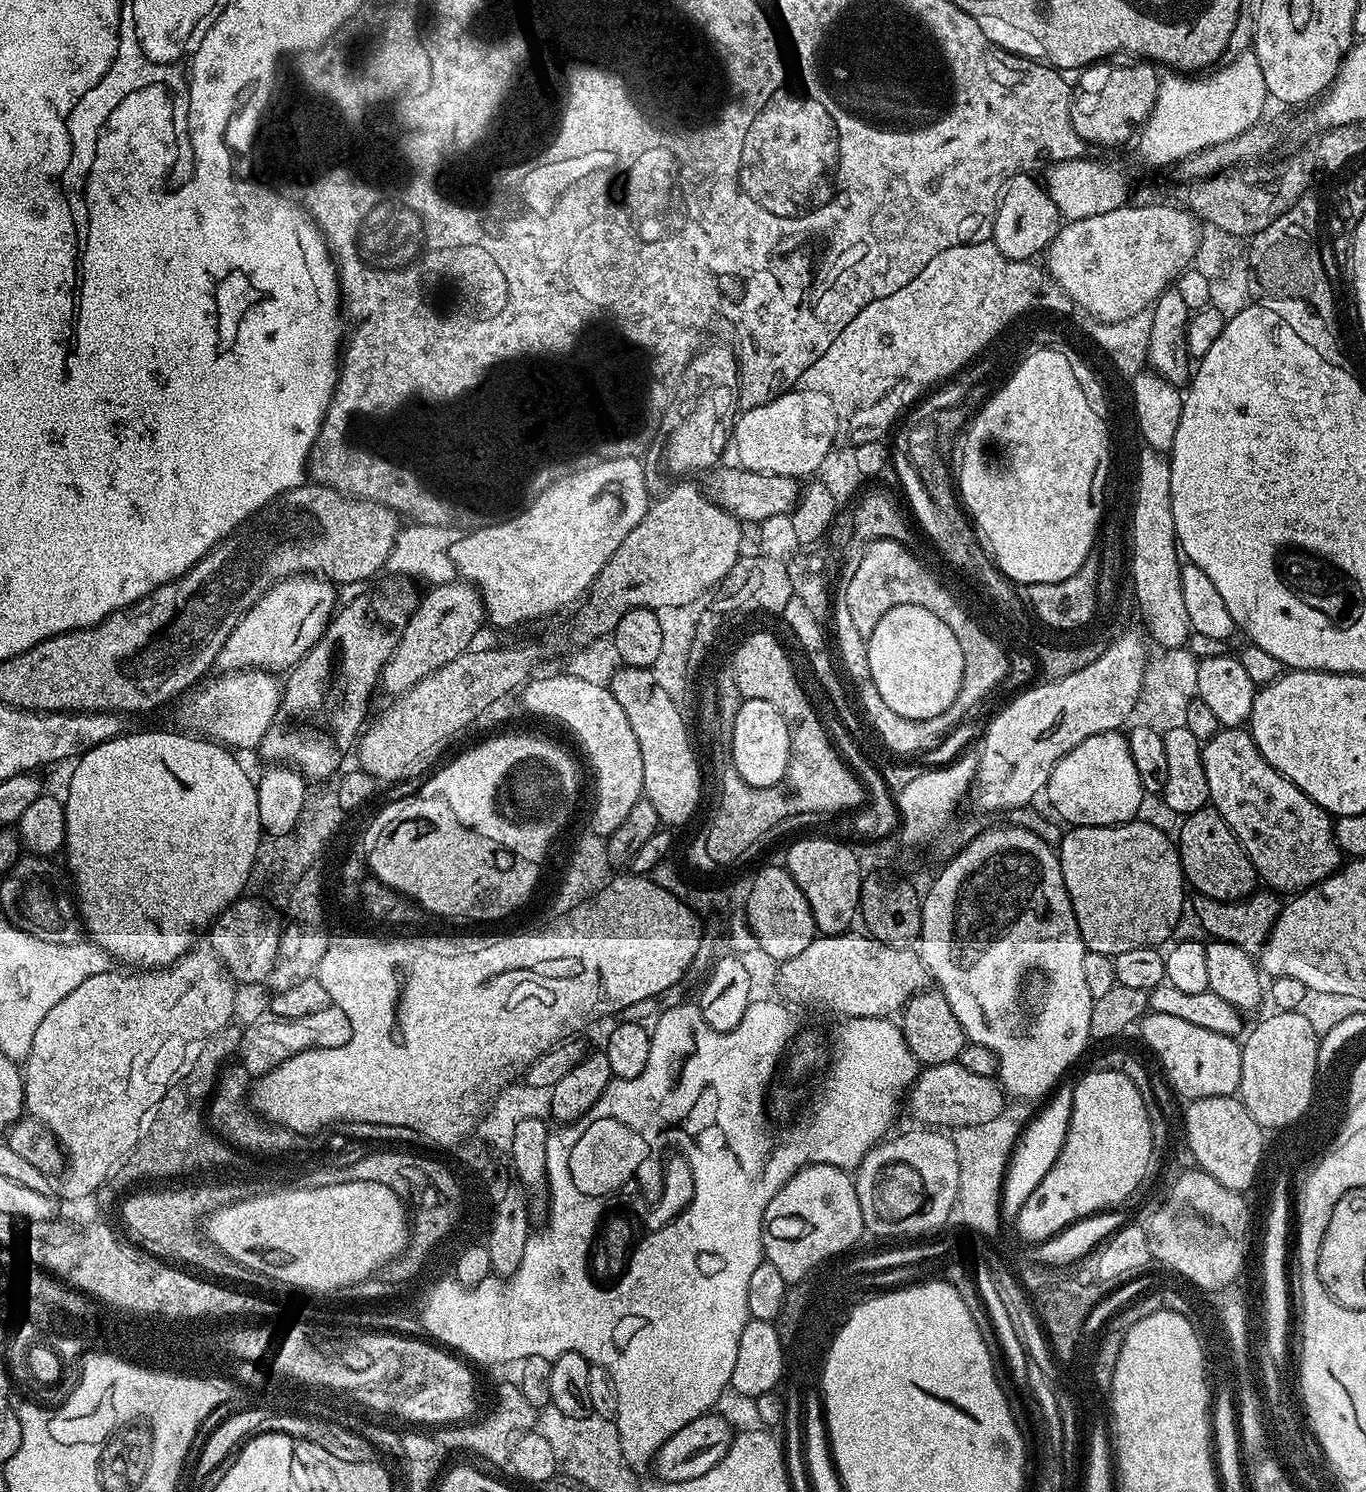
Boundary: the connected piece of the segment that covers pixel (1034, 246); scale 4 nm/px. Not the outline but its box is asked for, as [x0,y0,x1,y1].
[991,174,1061,261]

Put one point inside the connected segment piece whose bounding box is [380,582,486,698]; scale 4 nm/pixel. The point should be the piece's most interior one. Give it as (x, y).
(442, 624)

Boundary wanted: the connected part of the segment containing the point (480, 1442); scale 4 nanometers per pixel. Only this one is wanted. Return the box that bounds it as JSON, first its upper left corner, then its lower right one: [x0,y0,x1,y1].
[437,1379,540,1467]

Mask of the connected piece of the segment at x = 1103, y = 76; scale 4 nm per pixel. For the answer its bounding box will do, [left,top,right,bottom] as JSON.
[1070,62,1160,146]

